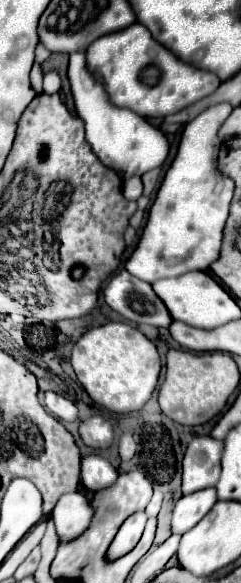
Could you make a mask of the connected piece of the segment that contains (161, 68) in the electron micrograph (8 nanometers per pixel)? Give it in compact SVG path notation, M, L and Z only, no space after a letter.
M137 22L125 30L105 34L105 38L97 38L85 52L85 58L89 72L103 84L113 106L133 110L143 118L165 118L175 114L213 94L221 84L213 72L181 62Z

